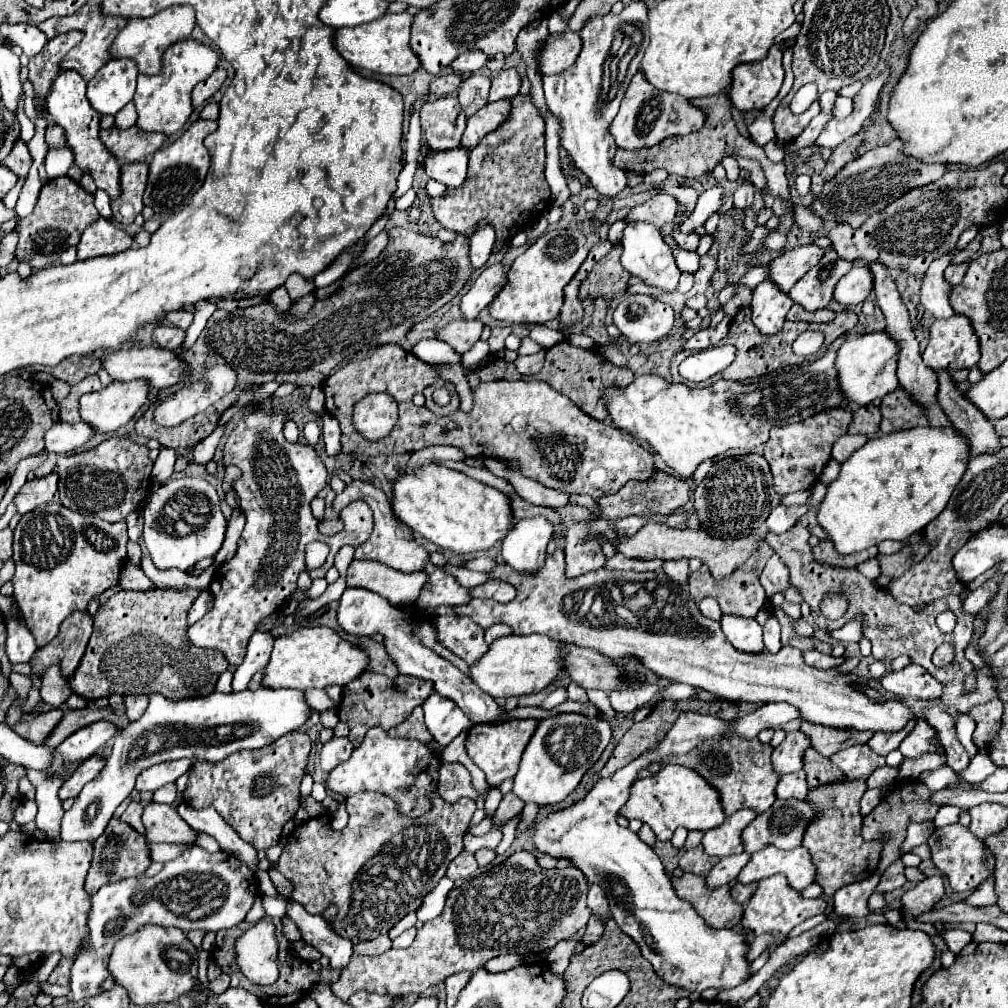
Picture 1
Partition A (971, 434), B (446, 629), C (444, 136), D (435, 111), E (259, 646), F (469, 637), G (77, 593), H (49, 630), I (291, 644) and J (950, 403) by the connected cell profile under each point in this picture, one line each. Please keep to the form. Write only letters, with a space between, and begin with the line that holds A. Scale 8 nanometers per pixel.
A J
B F
C D
E
G H
I

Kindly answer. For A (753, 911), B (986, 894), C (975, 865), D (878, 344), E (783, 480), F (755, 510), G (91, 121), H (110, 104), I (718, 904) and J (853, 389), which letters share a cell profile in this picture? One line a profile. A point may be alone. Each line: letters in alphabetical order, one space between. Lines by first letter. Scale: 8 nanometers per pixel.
A
B
C
D J
E
F
G
H
I

